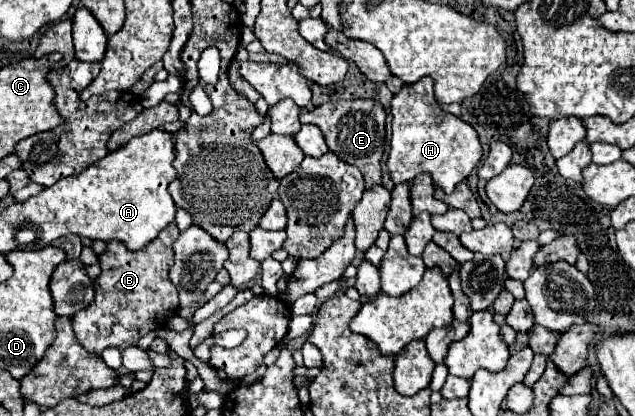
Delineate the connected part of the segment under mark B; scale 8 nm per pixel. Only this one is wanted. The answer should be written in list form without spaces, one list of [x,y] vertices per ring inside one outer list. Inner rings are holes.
[[[170,223],[140,251],[128,251],[118,241],[108,243],[106,251],[98,257],[102,273],[96,279],[94,301],[88,305],[88,309],[82,309],[82,313],[72,317],[74,335],[86,351],[100,355],[106,347],[126,349],[136,345],[140,337],[162,329],[166,321],[178,313],[178,293],[174,283],[168,279],[172,265],[172,243],[178,235],[180,231],[176,223]]]

